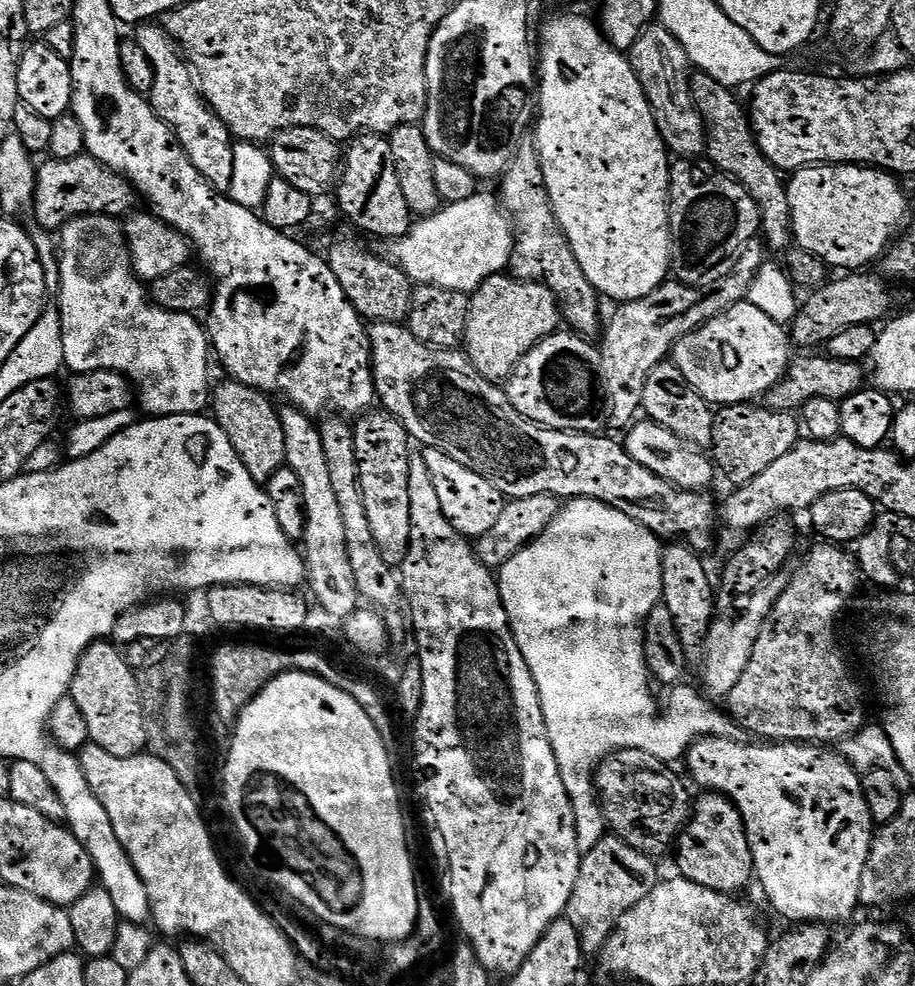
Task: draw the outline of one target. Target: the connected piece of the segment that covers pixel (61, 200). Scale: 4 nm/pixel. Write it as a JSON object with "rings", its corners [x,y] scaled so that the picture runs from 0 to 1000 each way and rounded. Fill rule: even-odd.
{"rings":[[[95,156],[85,157],[78,162],[50,161],[48,167],[43,167],[39,176],[39,197],[37,212],[39,223],[48,231],[64,233],[84,219],[125,219],[136,221],[151,202],[151,195],[136,181],[113,168],[103,159]]]}

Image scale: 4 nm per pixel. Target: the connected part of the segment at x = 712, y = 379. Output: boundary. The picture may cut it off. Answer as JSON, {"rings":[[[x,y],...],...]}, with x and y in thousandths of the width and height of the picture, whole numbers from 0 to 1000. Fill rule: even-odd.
{"rings":[[[810,306],[792,317],[776,323],[765,333],[750,338],[736,350],[732,365],[741,371],[741,375],[745,375],[745,383],[750,383],[752,392],[765,400],[775,411],[815,410],[825,407],[825,402],[834,403],[852,387],[863,368],[861,353],[863,354],[863,341],[858,330],[839,322],[828,310]]]}

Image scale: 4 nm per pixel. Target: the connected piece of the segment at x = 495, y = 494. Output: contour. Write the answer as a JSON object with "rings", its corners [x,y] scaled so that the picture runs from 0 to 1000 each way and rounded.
{"rings":[[[478,454],[467,455],[462,460],[461,474],[472,479],[473,495],[479,501],[483,521],[493,533],[510,546],[521,546],[539,537],[553,510],[552,503],[536,489],[531,489],[531,485],[518,481],[518,477],[509,477],[505,469],[496,469],[496,465],[483,460]]]}

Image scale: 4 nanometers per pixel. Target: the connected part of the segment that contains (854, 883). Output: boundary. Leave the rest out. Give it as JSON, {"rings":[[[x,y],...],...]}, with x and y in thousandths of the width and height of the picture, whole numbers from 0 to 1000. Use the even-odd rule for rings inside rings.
{"rings":[[[770,746],[769,749],[760,752],[753,758],[750,764],[750,772],[752,771],[752,783],[756,786],[756,791],[761,795],[766,795],[769,801],[775,804],[787,804],[796,808],[804,815],[805,822],[810,824],[813,832],[814,844],[817,847],[819,862],[823,864],[823,878],[825,880],[825,891],[831,891],[831,897],[835,900],[835,909],[844,916],[844,921],[852,929],[858,929],[861,933],[870,933],[866,935],[884,935],[899,934],[902,937],[913,938],[913,933],[927,933],[931,929],[931,924],[938,921],[940,917],[940,896],[942,895],[942,878],[941,876],[925,876],[925,860],[918,860],[918,856],[914,854],[914,817],[905,817],[903,822],[903,811],[905,813],[914,813],[914,792],[932,792],[938,784],[919,766],[917,762],[906,761],[901,757],[889,757],[885,755],[877,755],[873,753],[814,753],[795,751],[793,748]],[[892,809],[896,809],[896,830],[892,830]],[[916,872],[920,878],[922,886],[914,886],[916,880]]]}

